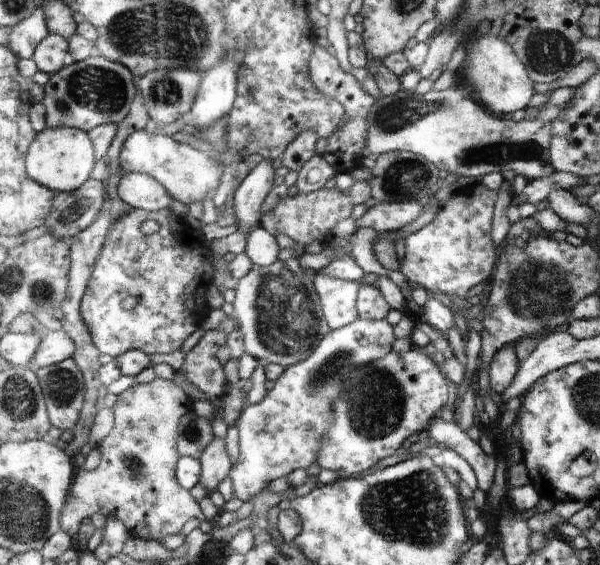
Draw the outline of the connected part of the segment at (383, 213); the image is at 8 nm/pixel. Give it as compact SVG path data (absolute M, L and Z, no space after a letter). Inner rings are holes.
M378 202L356 220L356 226L373 228L378 234L409 226L427 209L420 202Z

